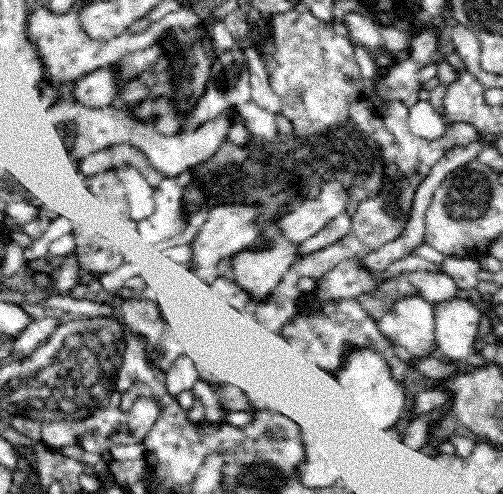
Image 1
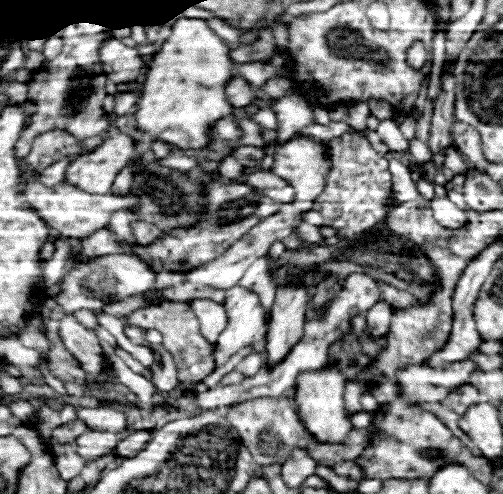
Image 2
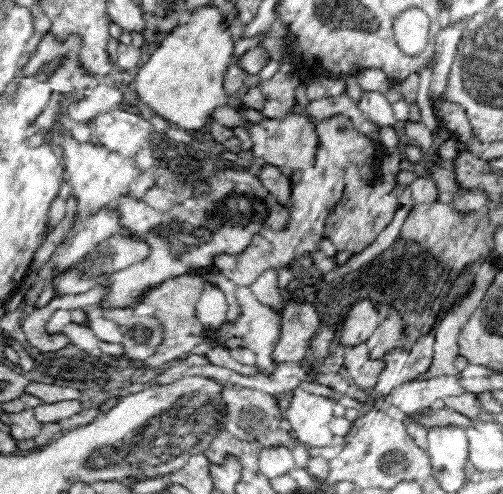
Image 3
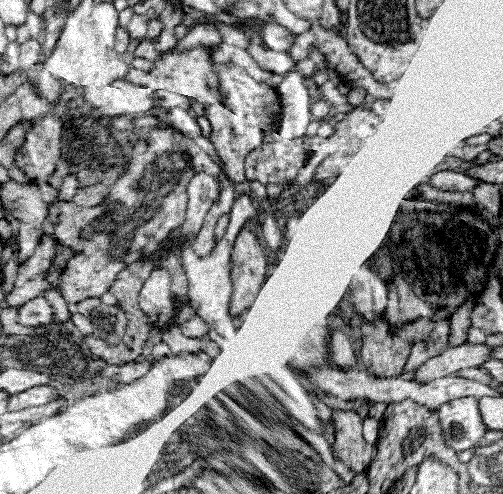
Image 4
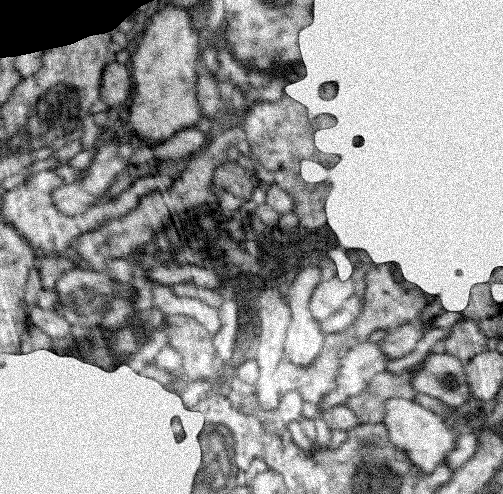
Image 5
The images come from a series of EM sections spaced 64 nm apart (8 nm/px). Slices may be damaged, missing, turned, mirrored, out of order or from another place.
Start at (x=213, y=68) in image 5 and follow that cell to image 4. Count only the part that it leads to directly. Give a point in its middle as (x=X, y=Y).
(x=137, y=27)

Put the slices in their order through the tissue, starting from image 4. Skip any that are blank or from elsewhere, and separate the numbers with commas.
4, 3, 2, 1, 5

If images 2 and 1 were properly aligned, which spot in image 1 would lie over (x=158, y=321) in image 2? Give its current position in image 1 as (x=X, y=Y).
(x=94, y=189)

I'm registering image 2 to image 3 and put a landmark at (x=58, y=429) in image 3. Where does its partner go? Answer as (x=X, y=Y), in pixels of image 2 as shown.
(x=99, y=463)

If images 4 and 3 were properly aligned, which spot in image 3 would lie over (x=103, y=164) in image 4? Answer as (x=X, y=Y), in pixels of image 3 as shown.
(x=176, y=171)

